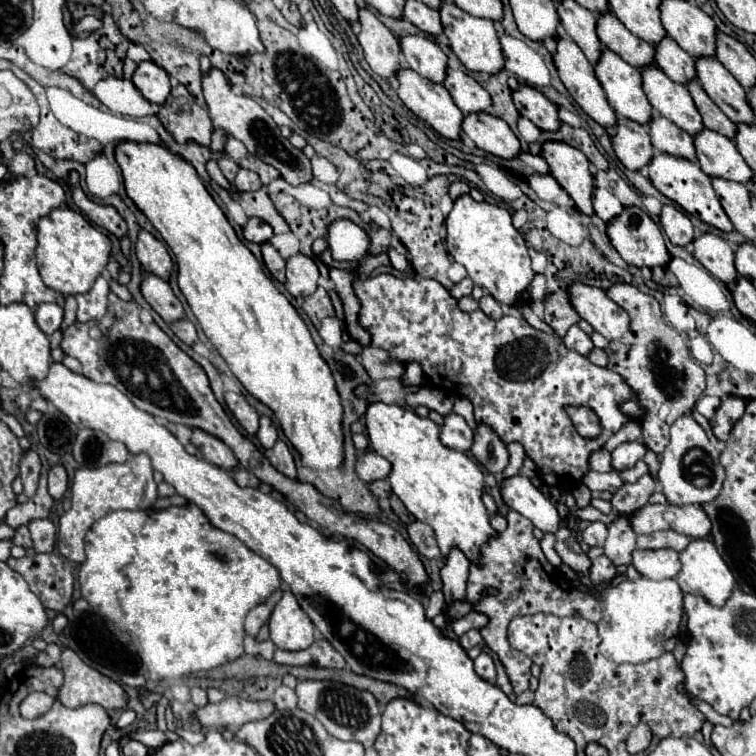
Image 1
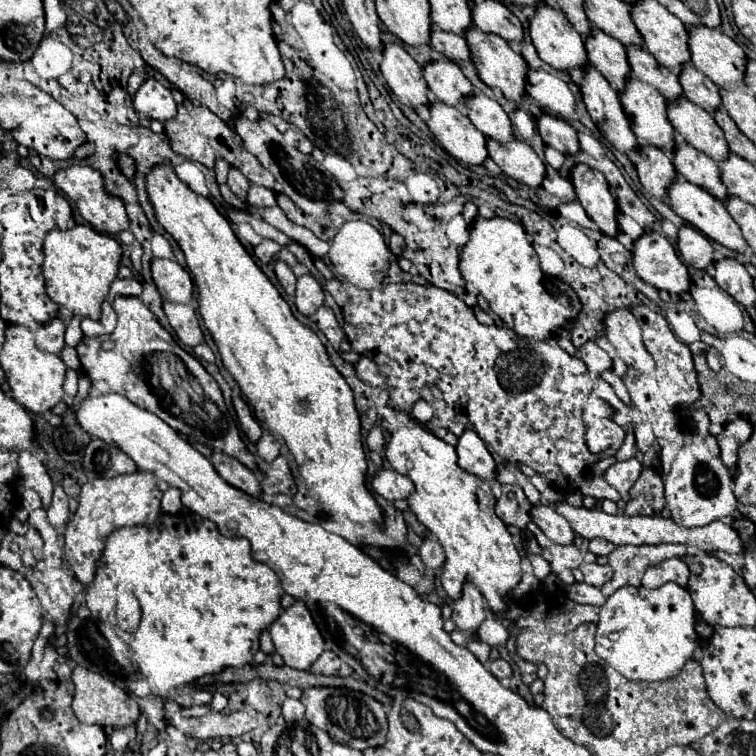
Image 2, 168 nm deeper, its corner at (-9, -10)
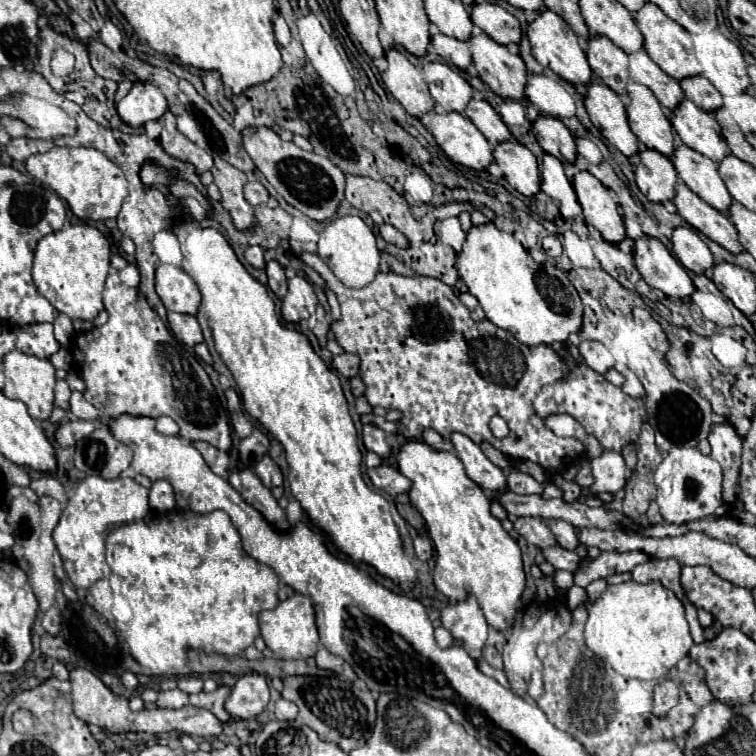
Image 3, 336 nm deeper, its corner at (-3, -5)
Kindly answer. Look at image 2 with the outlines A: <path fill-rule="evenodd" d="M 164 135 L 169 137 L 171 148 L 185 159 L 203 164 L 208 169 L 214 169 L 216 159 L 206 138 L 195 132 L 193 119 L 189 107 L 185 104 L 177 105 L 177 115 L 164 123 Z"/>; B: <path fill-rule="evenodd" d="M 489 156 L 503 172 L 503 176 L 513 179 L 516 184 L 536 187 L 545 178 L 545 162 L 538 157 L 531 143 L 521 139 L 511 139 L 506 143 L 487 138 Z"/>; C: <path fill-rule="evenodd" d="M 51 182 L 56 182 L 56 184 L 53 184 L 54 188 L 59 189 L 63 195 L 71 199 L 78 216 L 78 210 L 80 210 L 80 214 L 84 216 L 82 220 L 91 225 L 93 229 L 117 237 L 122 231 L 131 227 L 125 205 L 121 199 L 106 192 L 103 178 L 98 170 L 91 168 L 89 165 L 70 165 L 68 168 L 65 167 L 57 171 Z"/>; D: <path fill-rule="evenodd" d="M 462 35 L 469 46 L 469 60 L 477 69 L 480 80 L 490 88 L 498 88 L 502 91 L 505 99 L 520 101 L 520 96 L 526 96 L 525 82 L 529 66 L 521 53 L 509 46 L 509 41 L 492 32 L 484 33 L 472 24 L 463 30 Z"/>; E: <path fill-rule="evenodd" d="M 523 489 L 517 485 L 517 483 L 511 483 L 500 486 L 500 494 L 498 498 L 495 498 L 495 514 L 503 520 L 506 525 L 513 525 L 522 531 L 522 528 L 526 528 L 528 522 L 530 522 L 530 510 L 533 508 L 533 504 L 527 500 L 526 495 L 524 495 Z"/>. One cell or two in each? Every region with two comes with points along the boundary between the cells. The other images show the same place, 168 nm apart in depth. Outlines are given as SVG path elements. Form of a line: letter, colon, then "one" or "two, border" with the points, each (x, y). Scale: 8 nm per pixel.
A: one
B: one
C: one
D: one
E: one

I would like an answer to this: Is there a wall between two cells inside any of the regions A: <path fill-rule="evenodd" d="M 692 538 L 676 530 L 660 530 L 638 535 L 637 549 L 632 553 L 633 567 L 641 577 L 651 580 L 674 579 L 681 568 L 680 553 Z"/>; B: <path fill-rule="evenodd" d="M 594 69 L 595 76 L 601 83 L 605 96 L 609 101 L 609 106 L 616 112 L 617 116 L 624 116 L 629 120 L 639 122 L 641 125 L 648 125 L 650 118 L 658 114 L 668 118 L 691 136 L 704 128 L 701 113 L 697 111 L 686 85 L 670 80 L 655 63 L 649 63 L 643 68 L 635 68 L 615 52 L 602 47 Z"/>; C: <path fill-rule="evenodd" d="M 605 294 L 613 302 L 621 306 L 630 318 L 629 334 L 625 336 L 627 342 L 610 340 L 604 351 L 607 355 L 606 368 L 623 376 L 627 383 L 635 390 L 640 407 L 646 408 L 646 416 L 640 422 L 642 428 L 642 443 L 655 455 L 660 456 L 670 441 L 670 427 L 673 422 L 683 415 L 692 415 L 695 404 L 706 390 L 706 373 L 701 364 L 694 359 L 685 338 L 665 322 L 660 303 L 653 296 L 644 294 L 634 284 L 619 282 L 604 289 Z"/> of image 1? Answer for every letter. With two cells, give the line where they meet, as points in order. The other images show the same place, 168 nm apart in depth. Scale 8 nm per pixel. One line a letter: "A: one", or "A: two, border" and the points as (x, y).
A: two, border (637, 549), (670, 547), (679, 553)
B: two, border (640, 68), (641, 87), (655, 113)
C: one

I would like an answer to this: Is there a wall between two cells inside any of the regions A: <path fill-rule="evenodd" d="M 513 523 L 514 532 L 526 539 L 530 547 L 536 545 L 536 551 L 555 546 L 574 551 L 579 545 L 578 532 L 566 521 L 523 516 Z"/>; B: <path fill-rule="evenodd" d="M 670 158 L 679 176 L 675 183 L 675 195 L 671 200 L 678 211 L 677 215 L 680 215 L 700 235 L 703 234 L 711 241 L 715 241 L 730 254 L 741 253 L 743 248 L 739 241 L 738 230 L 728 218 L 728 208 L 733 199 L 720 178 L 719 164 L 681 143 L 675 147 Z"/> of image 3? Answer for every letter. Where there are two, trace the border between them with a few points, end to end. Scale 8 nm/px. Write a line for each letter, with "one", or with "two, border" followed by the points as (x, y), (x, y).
A: two, border (543, 520), (555, 537), (558, 545)
B: two, border (678, 178), (703, 200), (727, 216)

